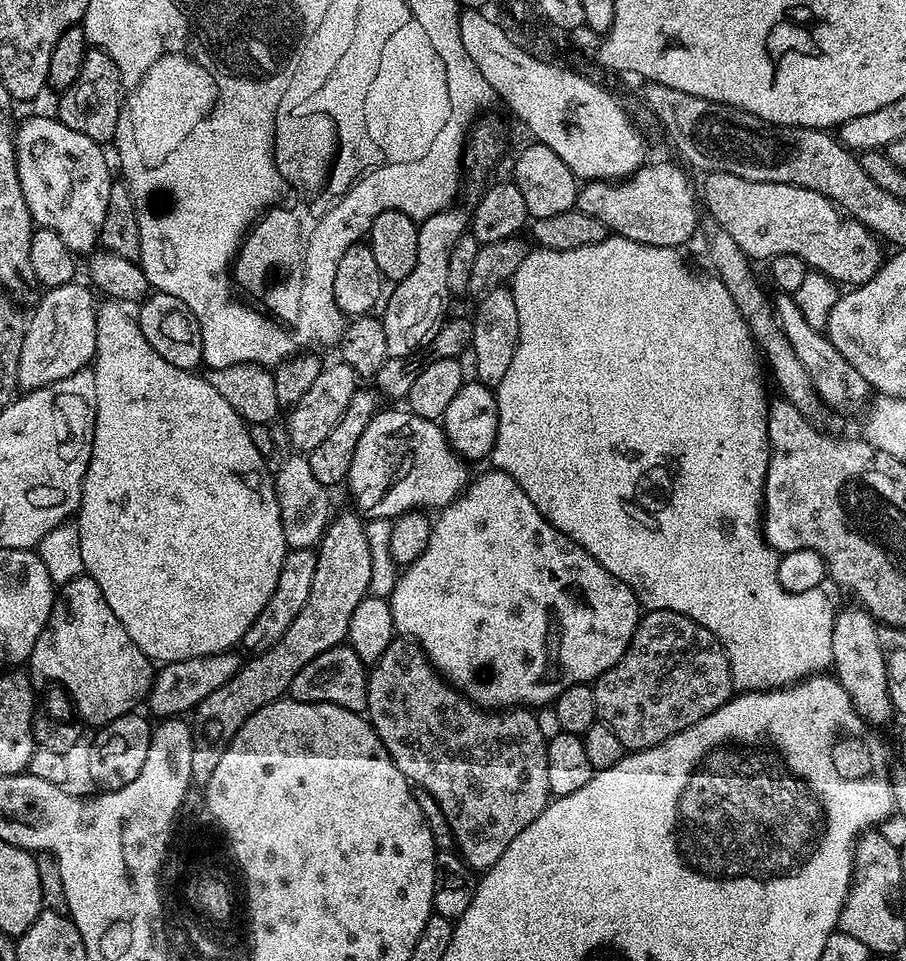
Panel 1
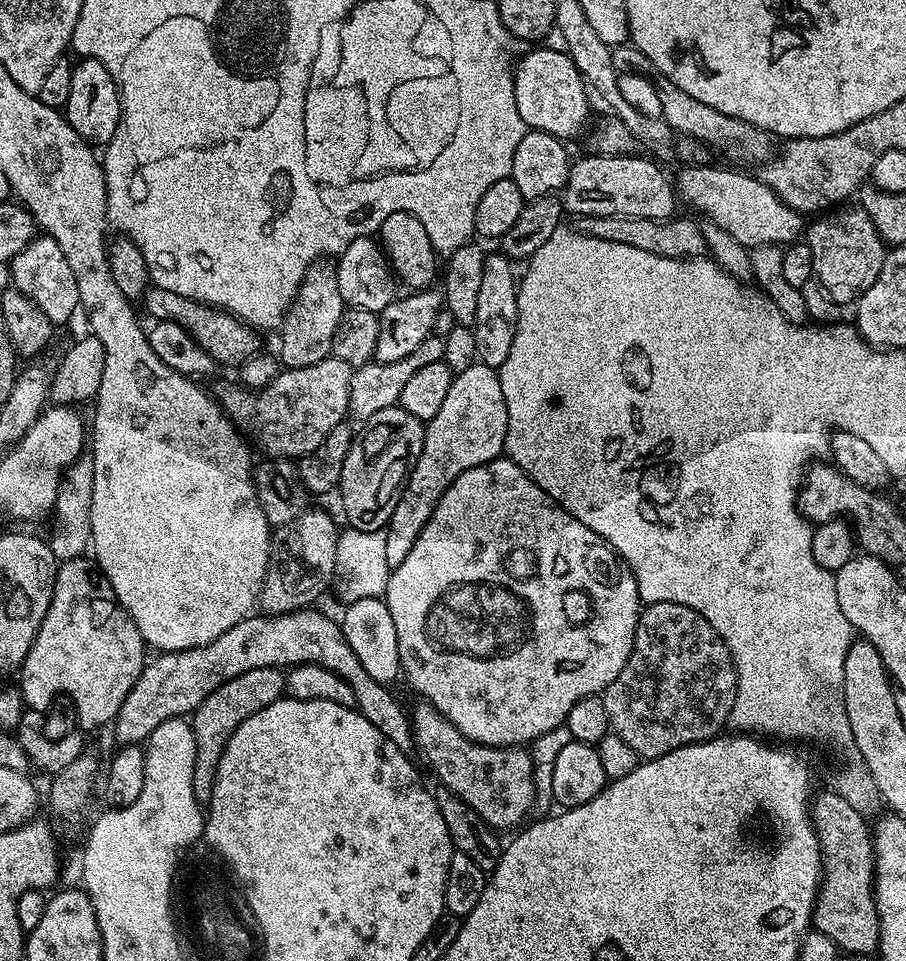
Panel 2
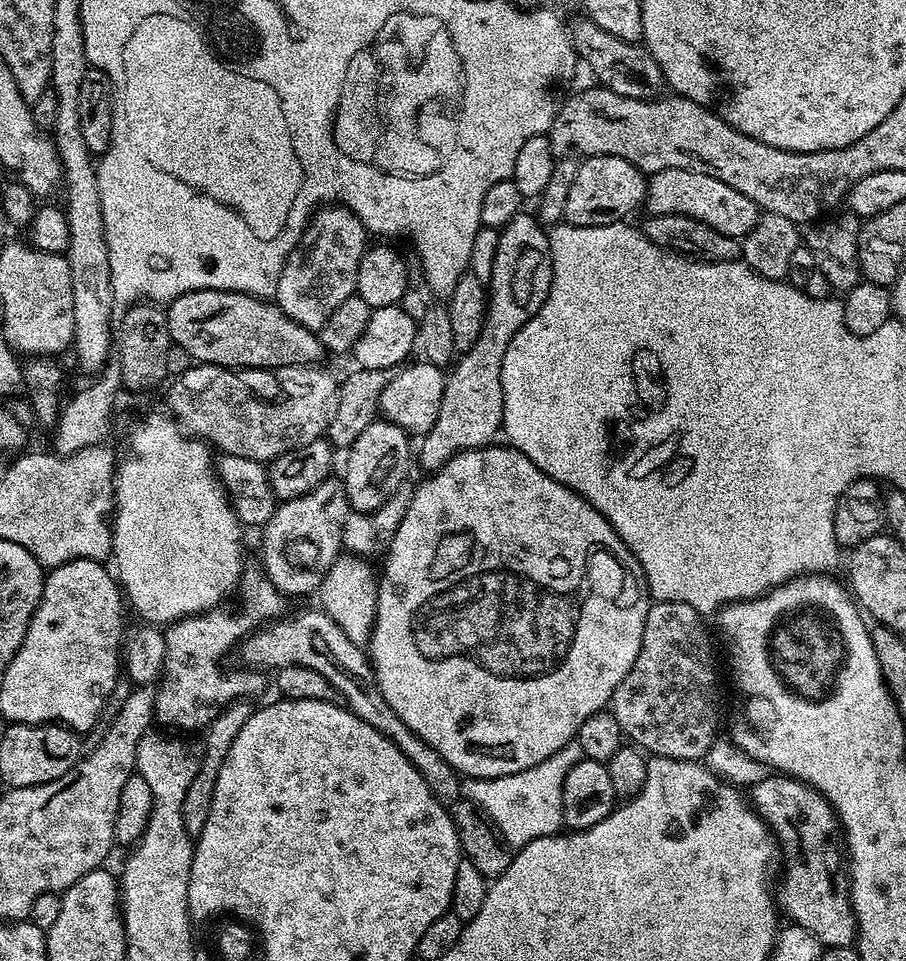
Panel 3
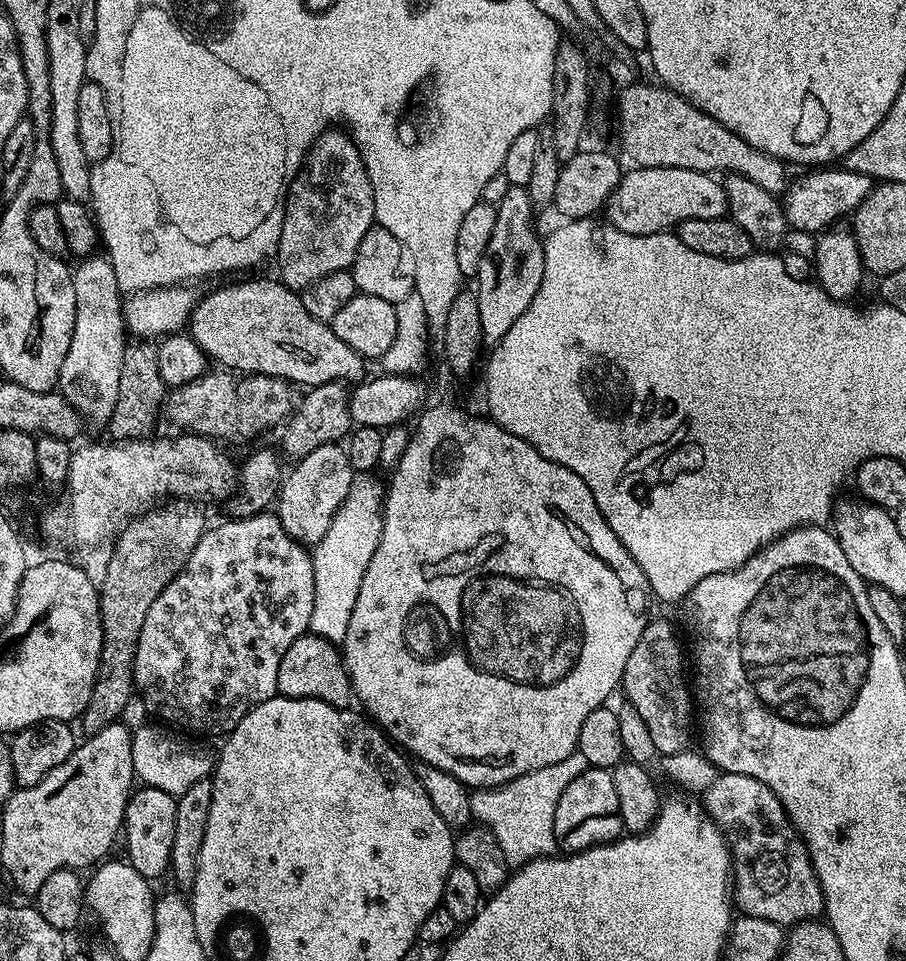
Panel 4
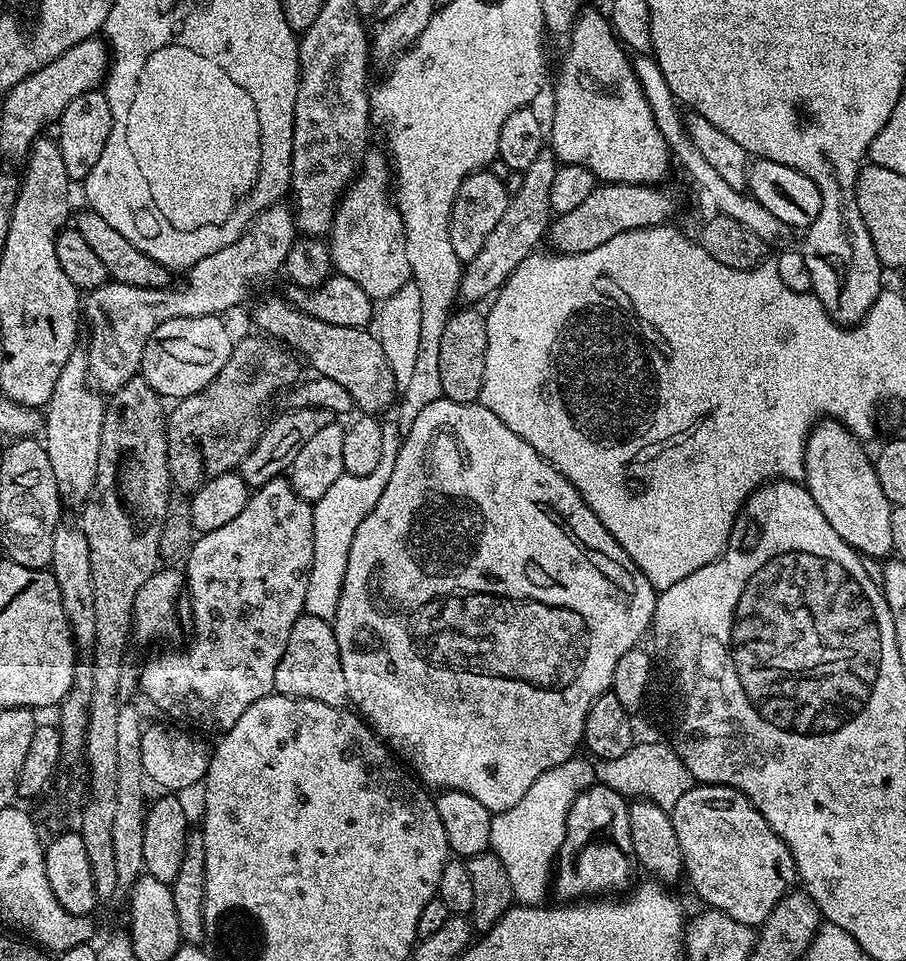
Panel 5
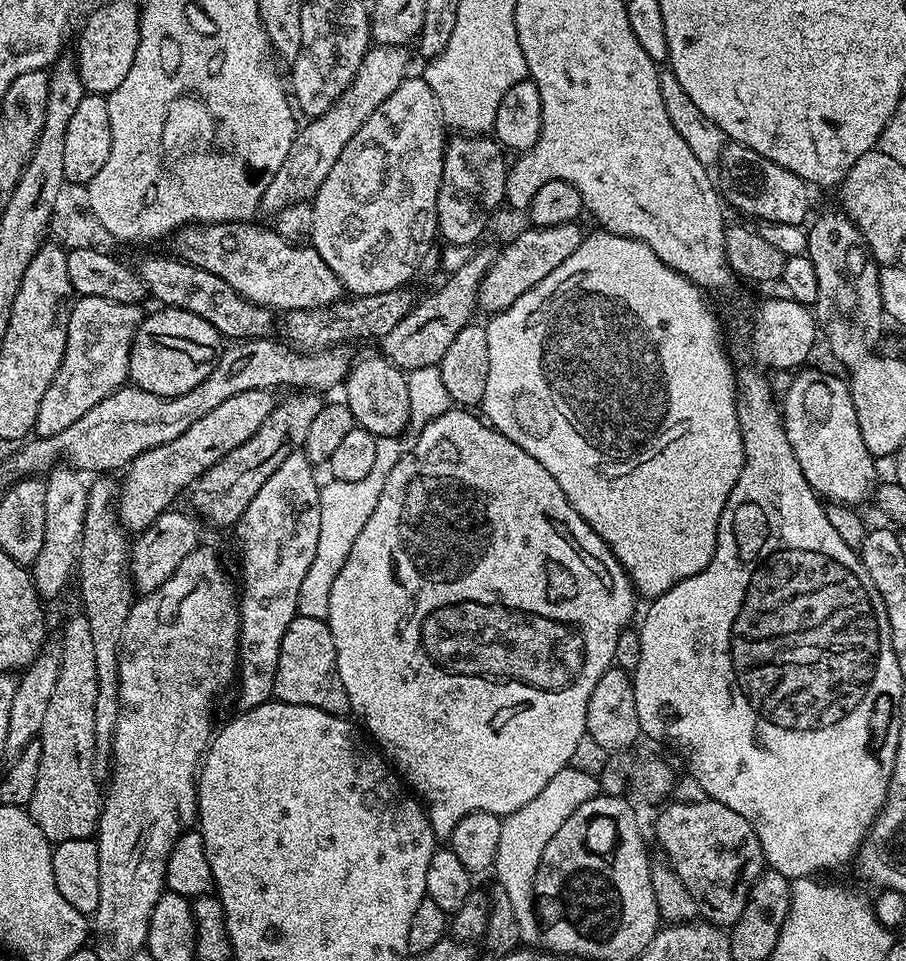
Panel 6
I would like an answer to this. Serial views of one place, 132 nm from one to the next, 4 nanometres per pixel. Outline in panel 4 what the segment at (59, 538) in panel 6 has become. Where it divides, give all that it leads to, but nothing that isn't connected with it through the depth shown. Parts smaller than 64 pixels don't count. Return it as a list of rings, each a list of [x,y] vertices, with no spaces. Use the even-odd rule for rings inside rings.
[[[93,254],[71,269],[74,282],[74,330],[66,362],[62,362],[58,391],[65,396],[81,417],[111,421],[118,402],[118,381],[122,378],[122,362],[126,347],[124,306],[114,266],[107,255]]]

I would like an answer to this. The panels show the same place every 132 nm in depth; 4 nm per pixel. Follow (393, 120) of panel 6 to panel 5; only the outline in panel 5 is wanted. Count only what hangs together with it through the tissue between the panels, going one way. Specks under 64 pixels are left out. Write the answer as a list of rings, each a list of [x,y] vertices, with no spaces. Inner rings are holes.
[[[369,150],[364,155],[352,187],[345,192],[339,207],[336,208],[330,233],[333,269],[339,275],[350,278],[350,282],[358,282],[358,286],[362,286],[362,290],[366,290],[366,294],[376,302],[390,299],[405,283],[412,280],[410,258],[406,254],[404,222],[390,195],[390,160],[383,151],[380,152]]]

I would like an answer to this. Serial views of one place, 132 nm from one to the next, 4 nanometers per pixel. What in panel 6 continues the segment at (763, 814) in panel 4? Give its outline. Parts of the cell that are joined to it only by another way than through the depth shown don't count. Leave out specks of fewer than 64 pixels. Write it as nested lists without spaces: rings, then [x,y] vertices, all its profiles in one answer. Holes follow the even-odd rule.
[[[717,800],[675,803],[665,803],[656,820],[656,840],[664,851],[663,859],[690,890],[697,913],[717,928],[731,929],[746,906],[749,888],[766,868],[758,834],[742,814]]]

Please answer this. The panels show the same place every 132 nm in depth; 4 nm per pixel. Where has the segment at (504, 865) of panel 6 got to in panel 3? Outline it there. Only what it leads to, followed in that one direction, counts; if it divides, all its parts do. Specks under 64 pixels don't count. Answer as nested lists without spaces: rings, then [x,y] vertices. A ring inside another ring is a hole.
[[[572,740],[543,762],[518,771],[517,774],[488,780],[463,777],[460,794],[463,799],[474,802],[491,818],[492,825],[499,830],[500,837],[508,843],[509,849],[519,850],[543,836],[557,835],[564,828],[562,786],[569,770],[584,757],[581,744]]]

